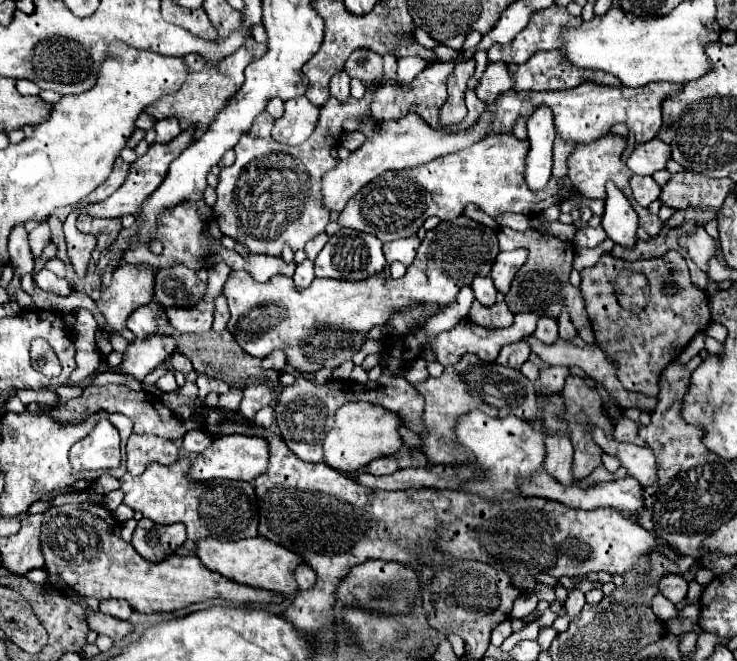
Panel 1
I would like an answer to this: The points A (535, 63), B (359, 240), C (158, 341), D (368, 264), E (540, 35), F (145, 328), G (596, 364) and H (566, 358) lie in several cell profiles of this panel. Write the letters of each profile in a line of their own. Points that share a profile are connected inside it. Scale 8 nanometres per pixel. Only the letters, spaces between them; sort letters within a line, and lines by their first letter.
A
B D
C
E
F
G H

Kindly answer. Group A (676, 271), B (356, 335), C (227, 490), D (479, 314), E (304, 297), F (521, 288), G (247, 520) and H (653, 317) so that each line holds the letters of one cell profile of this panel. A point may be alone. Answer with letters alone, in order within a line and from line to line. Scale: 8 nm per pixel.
A H
B E
C G
D
F

